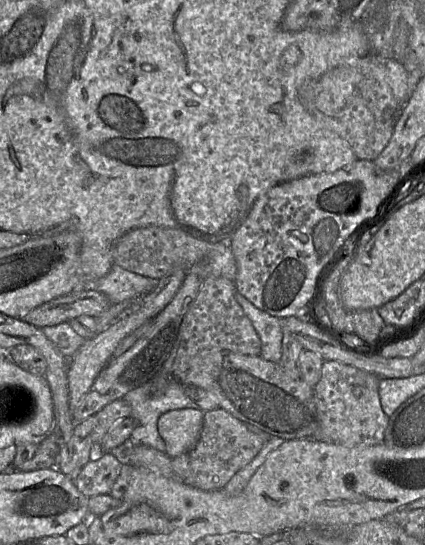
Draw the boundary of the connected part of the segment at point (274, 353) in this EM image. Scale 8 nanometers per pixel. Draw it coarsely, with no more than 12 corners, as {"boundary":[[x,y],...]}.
{"boundary":[[236,291],[235,298],[261,342],[261,357],[279,363],[281,319],[254,306]]}

